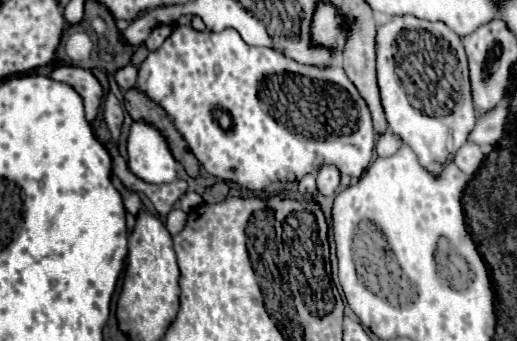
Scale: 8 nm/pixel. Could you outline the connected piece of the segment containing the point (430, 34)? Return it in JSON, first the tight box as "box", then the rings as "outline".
{"box":[376,16,476,174],"outline":[[[394,16],[390,22],[382,24],[376,34],[376,72],[380,100],[390,130],[398,134],[414,150],[414,154],[426,170],[434,174],[440,172],[454,158],[456,150],[466,142],[470,130],[476,124],[470,94],[468,62],[460,36],[442,22],[420,20],[414,16]]]}

